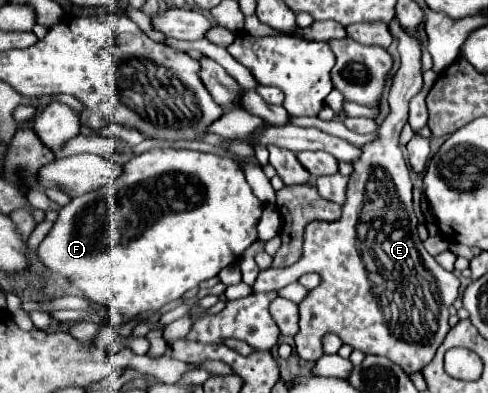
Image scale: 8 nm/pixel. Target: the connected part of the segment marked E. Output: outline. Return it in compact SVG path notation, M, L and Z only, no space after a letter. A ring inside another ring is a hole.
M397 18L389 22L389 30L399 40L397 50L401 54L401 66L389 92L391 114L381 124L379 140L363 146L361 158L353 162L341 220L315 220L307 224L301 260L287 268L263 270L253 284L253 292L275 292L297 282L305 272L317 272L321 284L299 304L301 328L295 336L297 354L301 358L321 358L321 338L323 334L333 332L355 350L391 358L409 374L415 370L419 372L433 360L435 350L449 332L449 306L459 294L459 280L453 272L447 272L435 262L417 236L409 170L399 148L399 134L409 114L407 104L423 86L421 38L407 28L401 28ZM385 278L391 278L395 284L393 296L387 292L391 288L385 286Z

